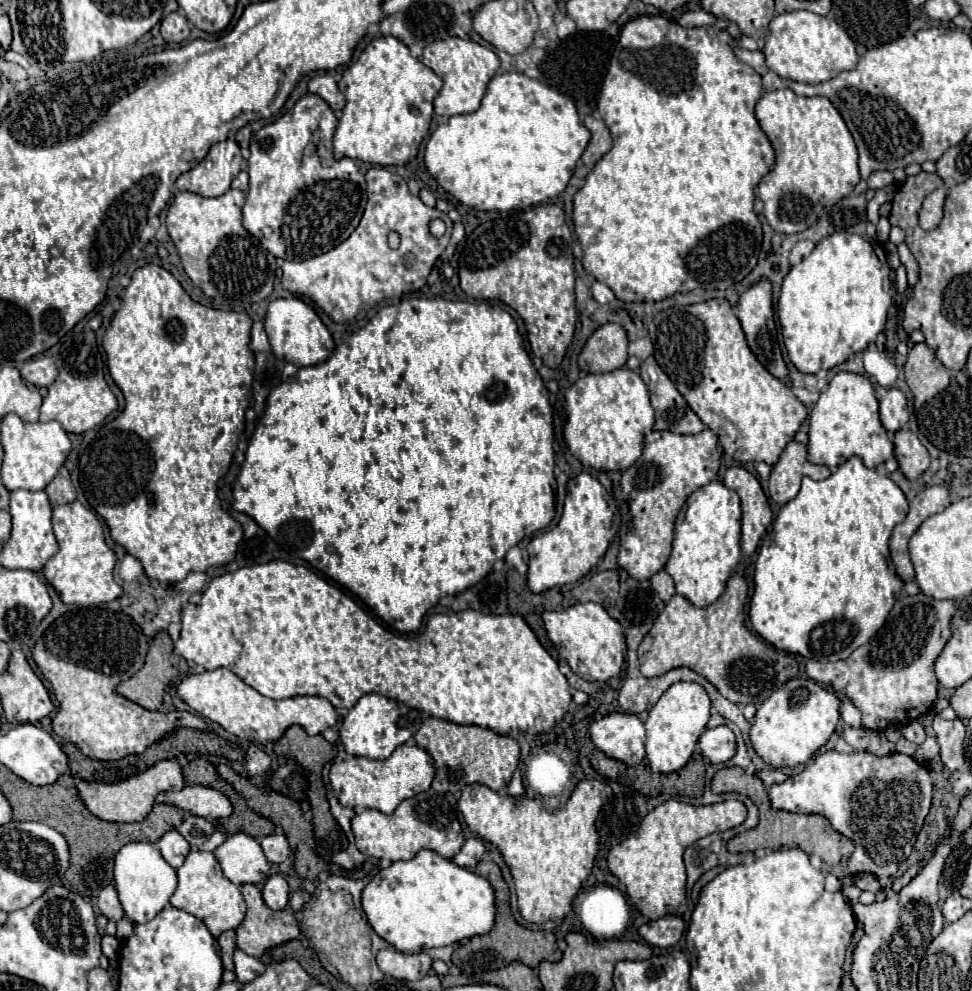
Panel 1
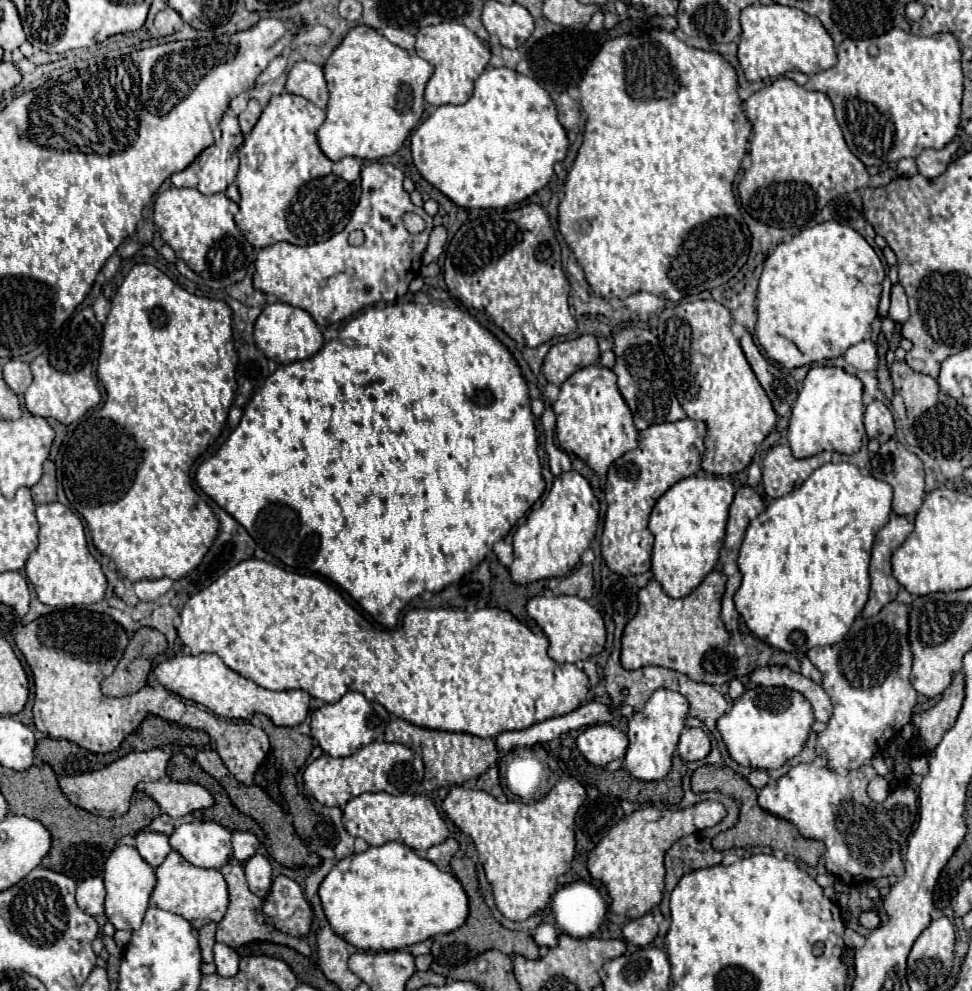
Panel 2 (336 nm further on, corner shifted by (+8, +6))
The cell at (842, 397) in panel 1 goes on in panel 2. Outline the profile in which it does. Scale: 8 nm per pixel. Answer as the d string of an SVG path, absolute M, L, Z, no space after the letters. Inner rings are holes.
M811 367L789 419L787 441L793 455L797 459L807 459L821 451L837 451L845 455L857 453L865 435L861 395L863 383L855 375L849 375L837 367Z

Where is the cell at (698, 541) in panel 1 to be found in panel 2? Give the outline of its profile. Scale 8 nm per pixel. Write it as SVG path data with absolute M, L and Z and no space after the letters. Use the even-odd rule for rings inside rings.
M695 475L675 483L655 503L649 519L649 531L655 537L651 571L669 597L689 595L715 567L725 541L725 525L735 491L737 487L731 479Z

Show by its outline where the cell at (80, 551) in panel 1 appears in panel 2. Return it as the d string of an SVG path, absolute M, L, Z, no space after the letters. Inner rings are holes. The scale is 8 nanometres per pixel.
M45 503L35 507L39 521L39 547L27 559L27 579L33 583L43 605L73 607L91 605L103 599L107 579L101 565L87 551L85 529L81 519L61 503Z

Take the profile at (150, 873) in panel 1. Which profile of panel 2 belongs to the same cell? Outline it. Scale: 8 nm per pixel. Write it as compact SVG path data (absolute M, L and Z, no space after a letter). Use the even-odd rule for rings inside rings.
M119 845L105 863L105 915L113 923L115 929L131 929L137 931L149 907L149 895L155 887L153 869L141 859L135 847Z

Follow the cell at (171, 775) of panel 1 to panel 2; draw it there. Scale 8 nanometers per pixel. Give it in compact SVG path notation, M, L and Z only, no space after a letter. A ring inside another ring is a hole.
M149 749L149 751L129 753L99 771L59 777L59 787L73 805L77 805L93 815L101 815L101 817L125 815L129 811L129 801L135 791L135 785L139 781L147 781L149 773L161 773L159 779L165 777L167 761L169 761L169 751L165 751L165 749Z

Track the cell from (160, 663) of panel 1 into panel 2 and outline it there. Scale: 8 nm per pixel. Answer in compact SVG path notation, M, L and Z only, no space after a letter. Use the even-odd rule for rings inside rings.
M141 627L129 641L121 661L117 663L111 677L101 681L101 689L109 697L123 697L137 693L147 683L153 659L167 649L167 639L161 631Z

